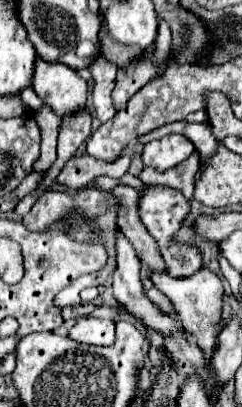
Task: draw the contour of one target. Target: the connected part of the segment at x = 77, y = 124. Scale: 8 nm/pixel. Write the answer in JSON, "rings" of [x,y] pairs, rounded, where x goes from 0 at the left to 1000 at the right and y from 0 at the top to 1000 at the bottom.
{"rings":[[[339,270],[339,275],[306,280],[306,285],[256,290],[256,319],[248,319],[248,339],[240,339],[240,388],[215,403],[215,413],[182,428],[174,447],[157,452],[157,462],[74,496],[74,506],[66,506],[66,526],[74,531],[99,531],[132,511],[132,501],[231,447],[231,432],[256,418],[256,408],[306,383],[322,359],[364,334],[372,334],[372,280],[355,270]]]}

